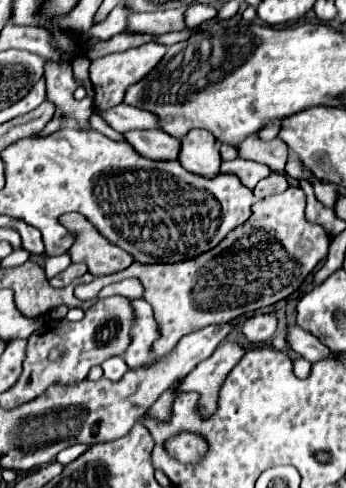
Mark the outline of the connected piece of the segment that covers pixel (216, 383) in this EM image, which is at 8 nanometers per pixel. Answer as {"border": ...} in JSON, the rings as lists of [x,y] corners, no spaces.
{"border":[[[223,342],[209,360],[197,364],[181,382],[181,392],[195,390],[199,392],[199,410],[201,416],[211,416],[219,406],[219,390],[227,378],[227,374],[241,362],[245,356],[245,348],[241,344]]]}

